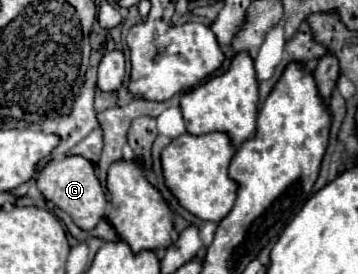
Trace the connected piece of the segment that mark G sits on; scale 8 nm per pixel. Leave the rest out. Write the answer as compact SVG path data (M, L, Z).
M71 155L57 163L45 165L37 177L37 189L43 193L47 201L65 211L73 219L73 223L85 231L91 231L105 217L107 211L105 193L101 189L99 179L95 177L95 165L85 157Z

